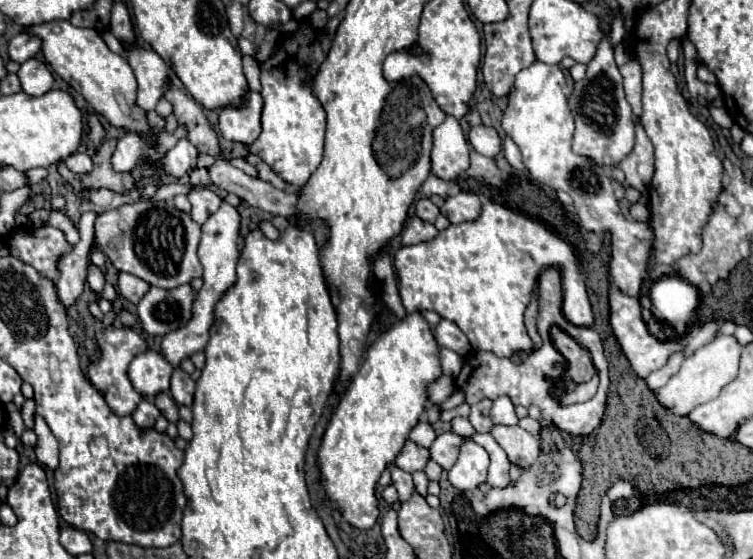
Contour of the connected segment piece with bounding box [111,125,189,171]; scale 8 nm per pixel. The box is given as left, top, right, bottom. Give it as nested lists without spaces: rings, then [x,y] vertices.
[[[179,125],[173,133],[161,131],[155,139],[143,139],[137,133],[125,133],[117,141],[117,149],[113,153],[115,171],[133,171],[143,161],[157,161],[163,153],[167,153],[181,137],[187,137],[187,125]]]

